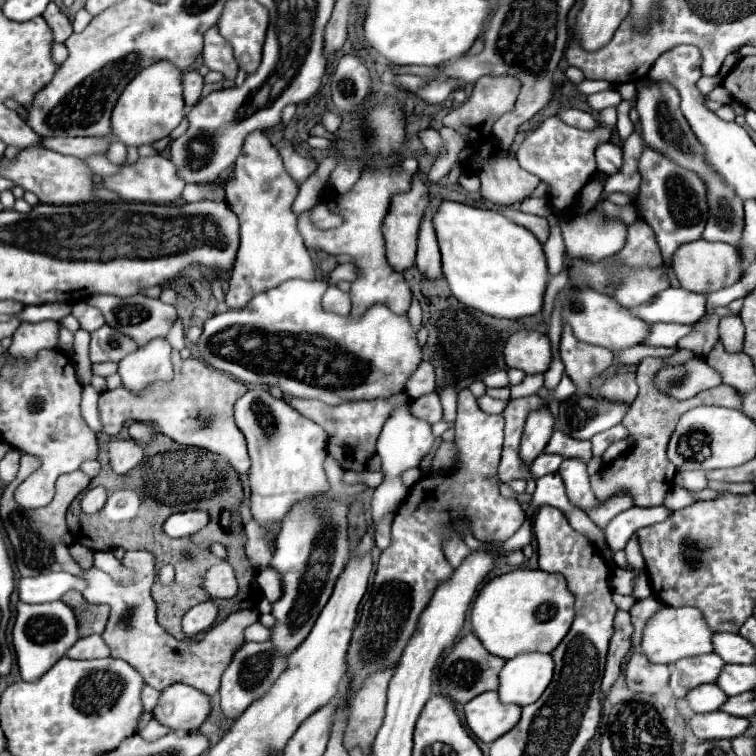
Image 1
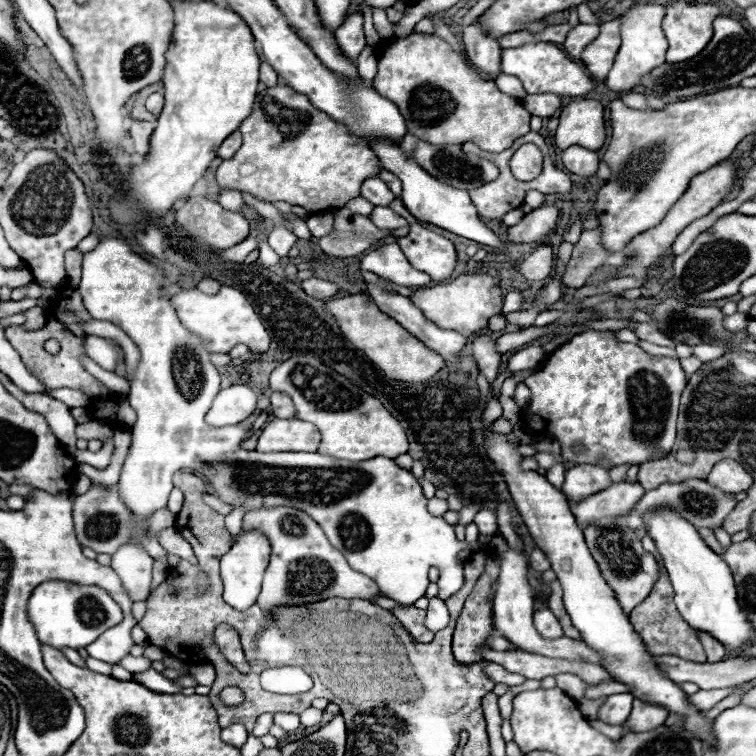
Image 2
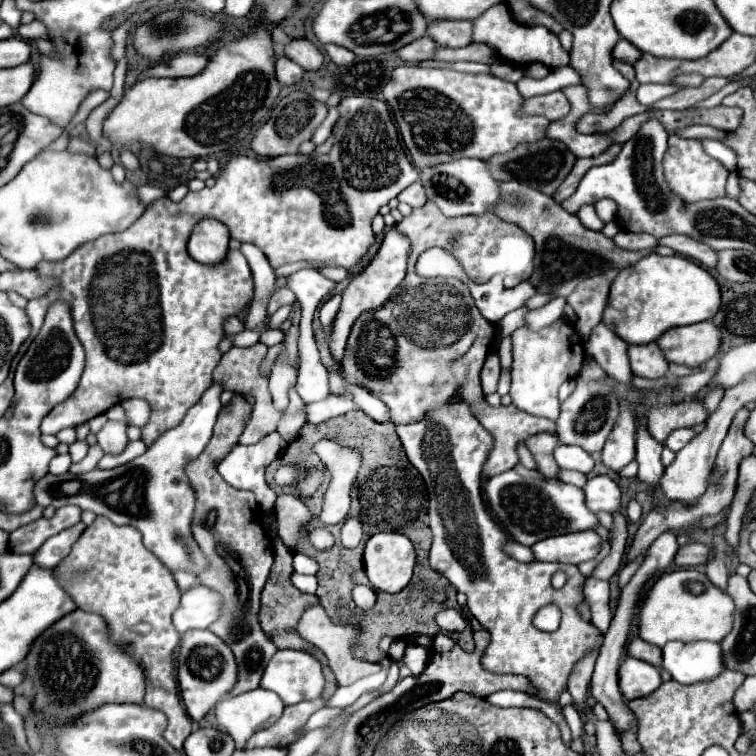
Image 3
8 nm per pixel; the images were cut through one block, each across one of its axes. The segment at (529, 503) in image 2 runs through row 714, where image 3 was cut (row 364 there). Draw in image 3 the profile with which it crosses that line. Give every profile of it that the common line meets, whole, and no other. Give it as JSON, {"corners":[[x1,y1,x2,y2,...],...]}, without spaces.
{"corners":[[706,320,690,326,676,326,664,332,656,344,664,350,668,362,698,368,720,352,722,334,714,322]]}

